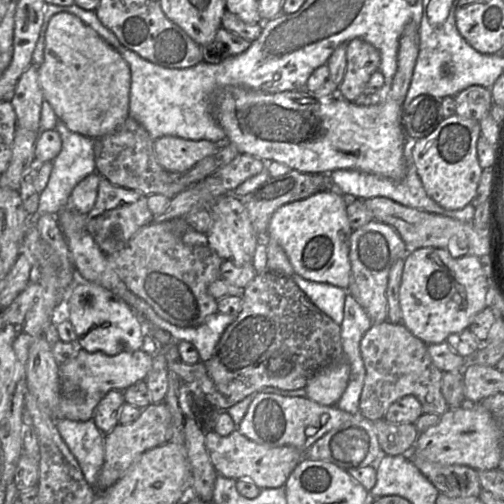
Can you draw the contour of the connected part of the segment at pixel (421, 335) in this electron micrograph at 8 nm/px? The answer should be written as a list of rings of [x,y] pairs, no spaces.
[[[422,247],[409,251],[402,271],[399,304],[402,324],[426,345],[440,344],[454,333],[465,329],[474,317],[486,307],[487,271],[480,258],[471,255],[454,257],[446,249]]]

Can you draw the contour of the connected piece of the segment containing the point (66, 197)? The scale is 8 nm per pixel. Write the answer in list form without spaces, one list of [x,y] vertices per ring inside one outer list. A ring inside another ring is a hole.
[[[59,119],[55,130],[60,134],[62,149],[52,161],[53,169],[48,184],[40,194],[38,210],[30,216],[29,224],[37,224],[39,218],[45,214],[56,216],[70,205],[70,197],[75,186],[84,178],[96,172],[94,140],[70,131]]]

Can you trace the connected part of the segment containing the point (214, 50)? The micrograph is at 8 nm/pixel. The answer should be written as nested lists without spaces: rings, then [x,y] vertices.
[[[221,26],[213,40],[202,46],[203,61],[209,64],[219,64],[230,57],[245,52],[250,45],[250,41]]]

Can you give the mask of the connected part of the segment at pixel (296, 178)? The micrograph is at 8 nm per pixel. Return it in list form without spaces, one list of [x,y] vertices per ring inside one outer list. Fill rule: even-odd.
[[[291,169],[287,174],[279,177],[270,177],[264,184],[251,193],[239,197],[248,210],[252,226],[256,234],[262,239],[266,233],[269,221],[274,212],[284,204],[307,198],[315,193],[334,189],[328,173],[302,173]]]

